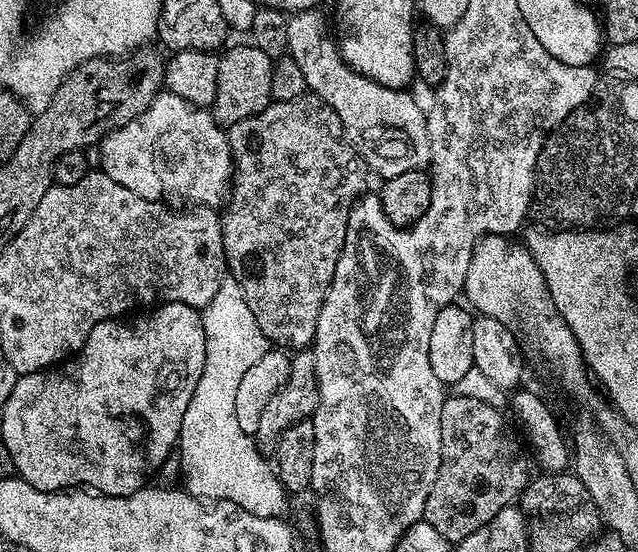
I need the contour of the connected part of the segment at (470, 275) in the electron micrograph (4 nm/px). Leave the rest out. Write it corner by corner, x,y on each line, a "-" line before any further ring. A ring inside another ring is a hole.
505,235
490,236
485,244
474,252
467,267
464,300
480,316
494,317
516,326
520,336
533,344
534,351
543,360
553,361
553,369
557,372
562,387
567,392
574,393
579,400
587,400
593,389
588,385
591,374
585,364
585,357
581,354
581,348
571,327
567,327
563,315
559,315
555,303
549,298
547,283
541,278
539,267
528,249
524,244
517,242
516,245
513,239

